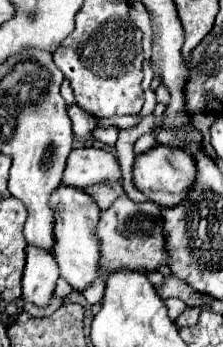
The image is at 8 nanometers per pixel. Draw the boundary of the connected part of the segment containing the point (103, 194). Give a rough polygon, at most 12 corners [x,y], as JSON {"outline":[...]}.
{"outline":[[100,182],[84,190],[98,202],[110,208],[126,194],[122,182]]}

